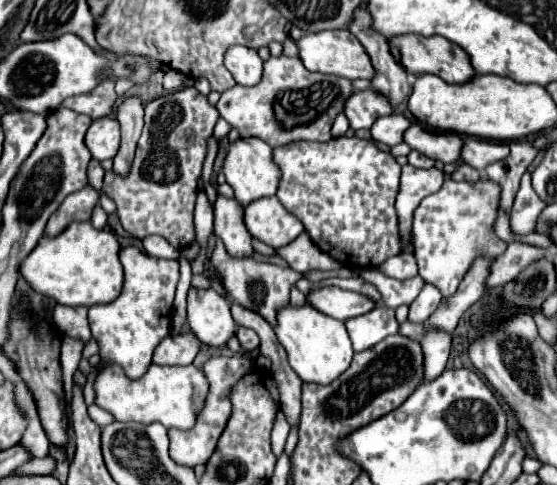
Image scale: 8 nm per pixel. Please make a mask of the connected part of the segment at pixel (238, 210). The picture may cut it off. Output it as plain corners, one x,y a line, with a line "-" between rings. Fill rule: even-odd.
216,194
214,202
214,232
218,238
224,240
226,250
232,256
254,256
258,260
270,260
280,266
286,266
282,258
268,258
256,254
252,248
252,236
244,226
244,210
234,198
226,198

